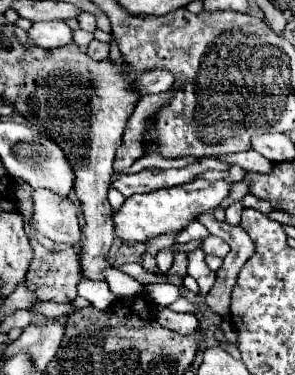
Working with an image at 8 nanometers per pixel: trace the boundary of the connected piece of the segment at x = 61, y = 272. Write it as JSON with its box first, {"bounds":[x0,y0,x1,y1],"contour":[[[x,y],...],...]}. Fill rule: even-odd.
{"bounds":[27,246,83,304],"contour":[[[35,246],[35,256],[27,274],[29,282],[33,282],[31,286],[37,294],[37,302],[51,300],[63,304],[75,300],[77,282],[83,278],[79,246],[59,252]]]}

